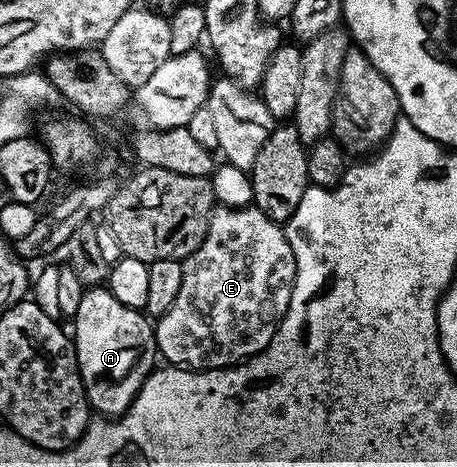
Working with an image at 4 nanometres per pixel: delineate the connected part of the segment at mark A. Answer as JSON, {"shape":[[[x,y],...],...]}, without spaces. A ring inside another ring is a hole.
{"shape":[[[101,285],[85,290],[74,323],[76,360],[89,408],[100,417],[124,415],[136,400],[148,374],[157,366],[156,333],[149,316],[143,310],[122,305],[107,286]]]}

